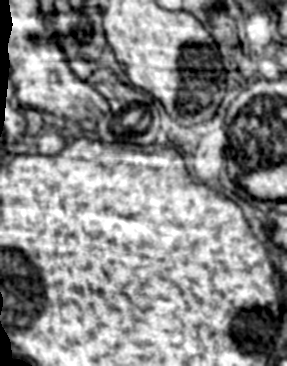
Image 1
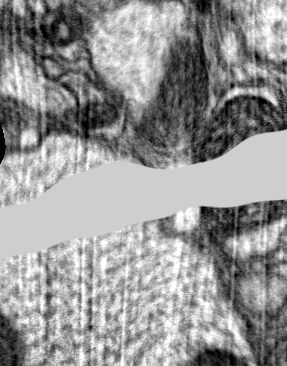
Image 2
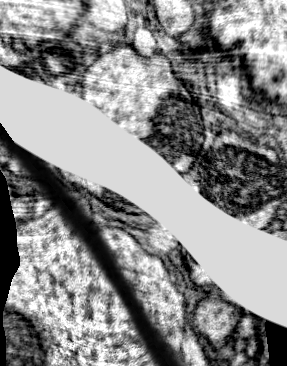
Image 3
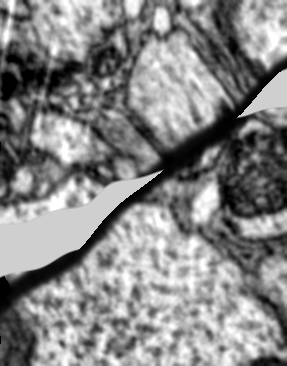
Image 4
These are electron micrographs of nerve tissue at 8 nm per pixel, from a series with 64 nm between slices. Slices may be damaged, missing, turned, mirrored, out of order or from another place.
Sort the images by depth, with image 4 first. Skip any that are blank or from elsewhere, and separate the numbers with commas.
4, 3, 2, 1

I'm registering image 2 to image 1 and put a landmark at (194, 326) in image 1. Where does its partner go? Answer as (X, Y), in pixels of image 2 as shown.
(158, 359)

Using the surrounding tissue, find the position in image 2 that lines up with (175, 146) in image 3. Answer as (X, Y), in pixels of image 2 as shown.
(176, 136)

